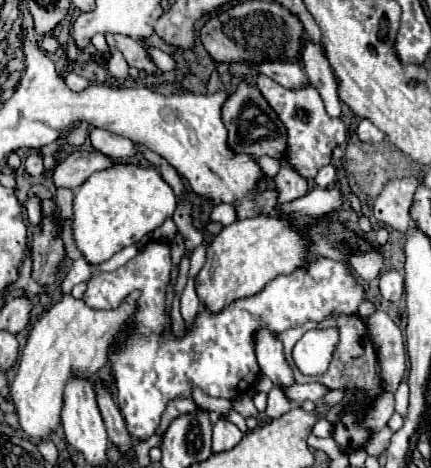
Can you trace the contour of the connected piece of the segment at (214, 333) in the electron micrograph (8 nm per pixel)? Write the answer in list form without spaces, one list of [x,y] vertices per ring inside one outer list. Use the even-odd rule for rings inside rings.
[[[150,241],[144,251],[130,259],[124,267],[112,273],[94,273],[82,297],[92,309],[114,309],[134,289],[142,291],[132,323],[134,333],[120,341],[120,349],[110,351],[112,373],[118,389],[116,399],[128,431],[136,439],[152,437],[166,403],[180,395],[190,397],[192,385],[198,385],[212,397],[224,397],[230,401],[248,391],[258,377],[254,333],[262,325],[280,334],[307,321],[316,321],[316,305],[322,313],[356,313],[362,299],[362,289],[356,285],[354,275],[348,273],[344,265],[324,259],[304,265],[290,275],[276,277],[258,295],[238,299],[218,315],[208,311],[198,313],[194,329],[186,331],[186,335],[176,341],[172,331],[162,335],[162,327],[170,327],[170,317],[164,315],[164,293],[170,281],[170,269],[170,245]]]

